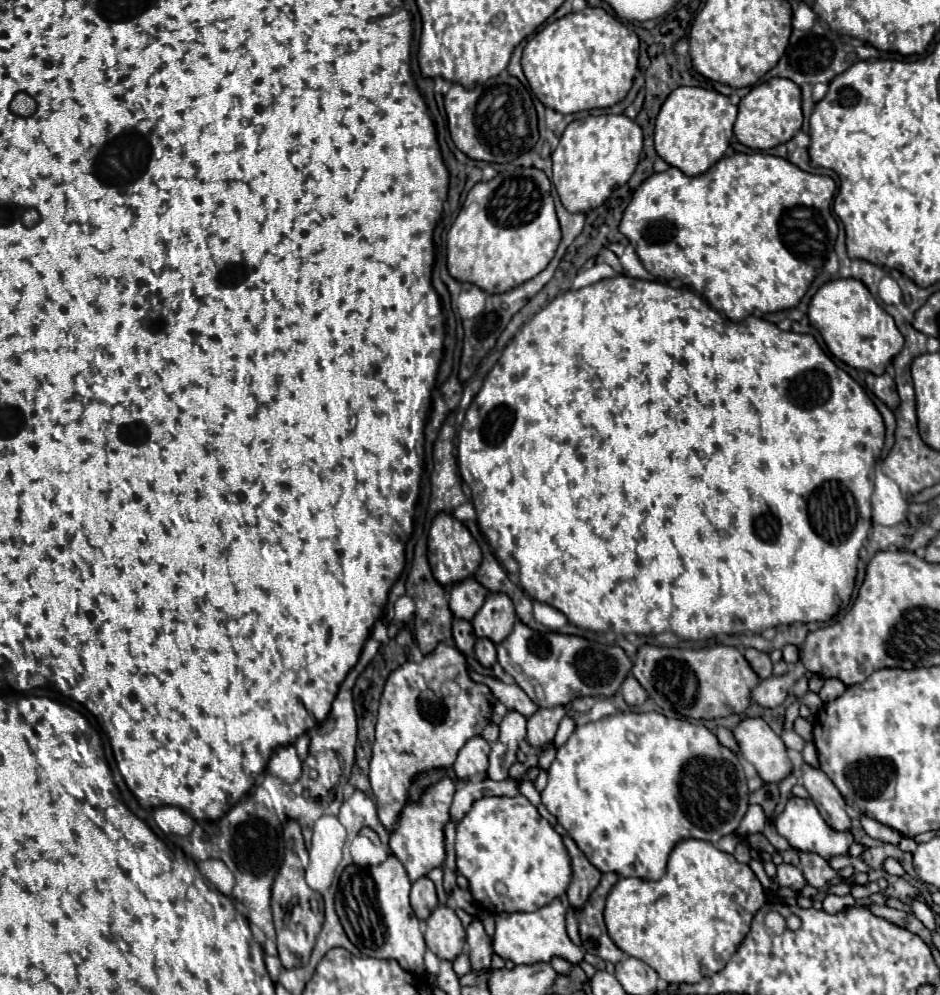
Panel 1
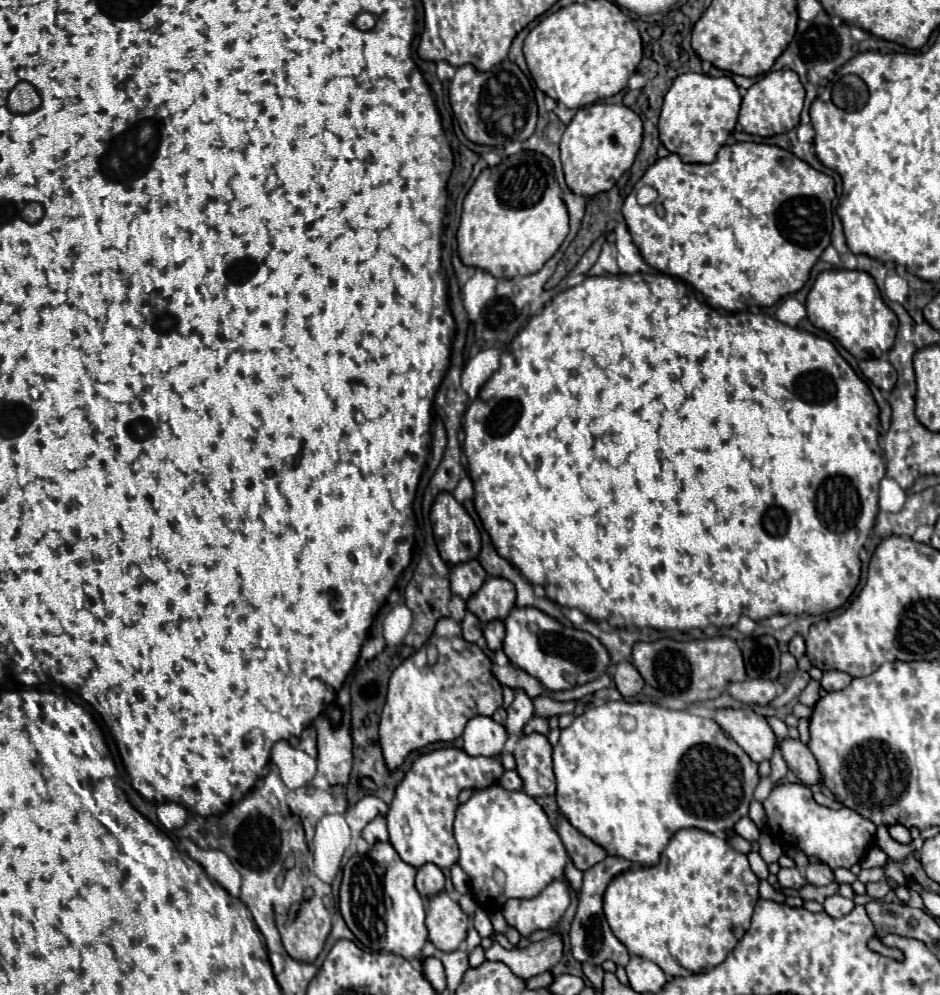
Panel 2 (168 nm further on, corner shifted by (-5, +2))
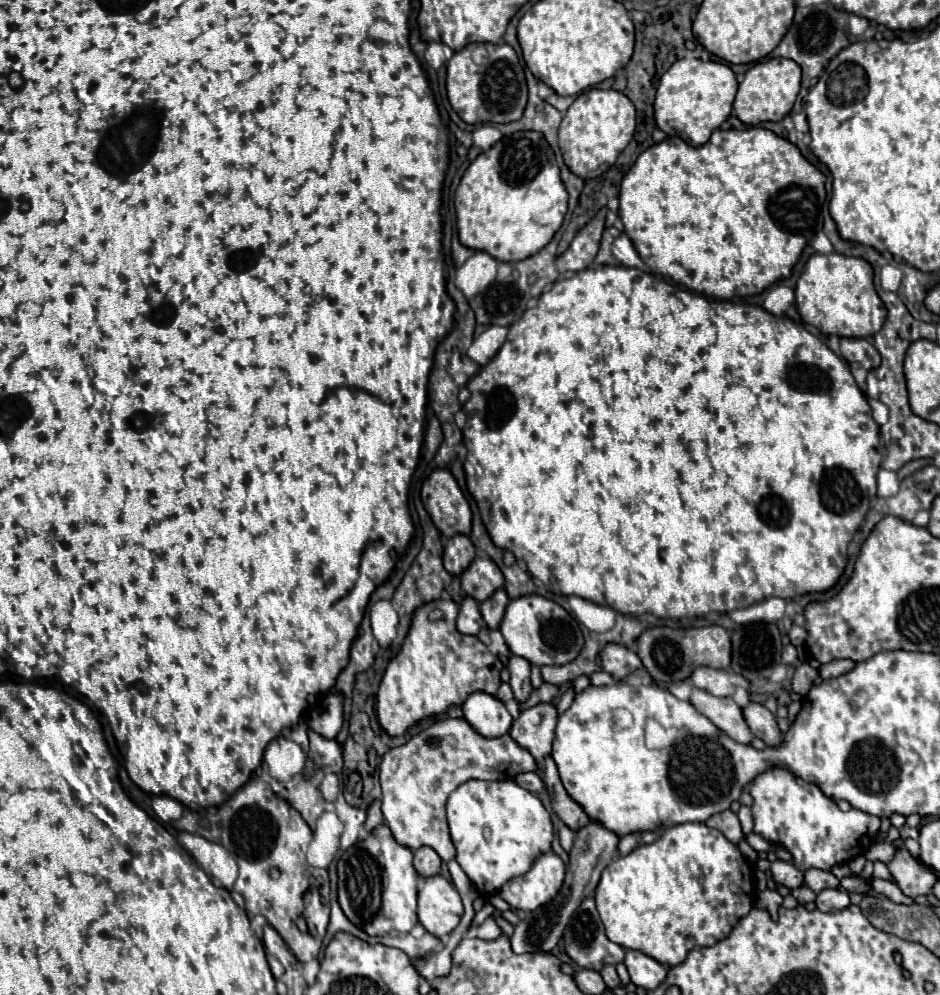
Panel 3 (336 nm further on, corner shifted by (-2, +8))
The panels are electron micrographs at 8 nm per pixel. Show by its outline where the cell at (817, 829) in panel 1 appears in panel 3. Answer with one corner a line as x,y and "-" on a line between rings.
772,767
760,773
752,781
750,795
754,799
750,807
754,833
770,843
782,845
792,855
792,863
800,871
808,871
812,867
830,871
838,863
848,863
868,851
880,829
880,817
856,809
846,813
840,811
836,801
826,797
816,785
802,781
782,767

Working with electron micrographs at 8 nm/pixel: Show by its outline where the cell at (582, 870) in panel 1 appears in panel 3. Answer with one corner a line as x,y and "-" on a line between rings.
546,755
544,759
544,783
546,783
546,791
550,795
552,801
552,809
556,811
556,815
570,827
570,829
580,829
584,827
584,823
588,823
588,815
584,813
584,809
568,795
568,791
564,789
558,771
556,771
556,763
550,755

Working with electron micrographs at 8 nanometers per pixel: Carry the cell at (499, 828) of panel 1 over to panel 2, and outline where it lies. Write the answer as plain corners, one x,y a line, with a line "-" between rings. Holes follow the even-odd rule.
493,785
489,789
475,791
471,795
471,799
457,809
457,817
455,817
453,827
455,827
457,845
461,851
459,865
471,879
471,891
473,891
473,897
477,899
479,907
489,911
489,913
501,911
501,907
507,903
507,899
537,897
551,881
565,879
567,851
565,851
557,831
549,823
549,817
543,811
543,807
537,801
533,801
533,797
529,797
521,791
511,793
511,791
503,789
501,785
-
495,869
505,873
503,885
495,881

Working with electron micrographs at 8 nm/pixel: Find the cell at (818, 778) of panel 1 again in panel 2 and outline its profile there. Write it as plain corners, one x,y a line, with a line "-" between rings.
785,739
781,743
781,751
789,769
801,779
803,785
823,785
823,777
819,777
819,765
807,745
795,739

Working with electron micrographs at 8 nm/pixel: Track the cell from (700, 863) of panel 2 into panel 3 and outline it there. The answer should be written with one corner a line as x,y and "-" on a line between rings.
680,823
666,827
650,845
640,845
632,853
614,859
600,877
594,893
600,919
610,941
644,951
664,965
678,965
692,947
710,947
734,929
734,925
754,907
754,873
746,857
720,831
706,823

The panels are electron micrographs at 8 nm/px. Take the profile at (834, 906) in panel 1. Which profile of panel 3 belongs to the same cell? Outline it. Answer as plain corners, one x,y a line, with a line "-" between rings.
824,889
818,893
816,897
816,907
824,913
834,913
834,911
842,911
850,905
850,897
846,891
842,889

